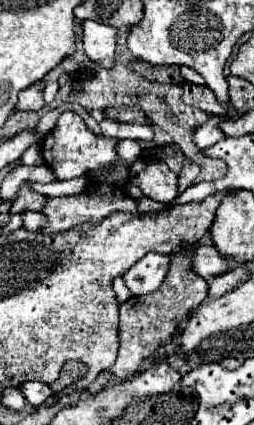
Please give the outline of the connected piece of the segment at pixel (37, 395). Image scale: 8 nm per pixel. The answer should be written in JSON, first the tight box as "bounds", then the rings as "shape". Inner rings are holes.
{"bounds":[20,381,52,409],"shape":[[[26,381],[26,383],[20,385],[20,389],[22,389],[22,393],[26,395],[26,399],[30,401],[30,405],[34,409],[40,407],[52,395],[50,387],[46,383],[40,383],[40,381]]]}

